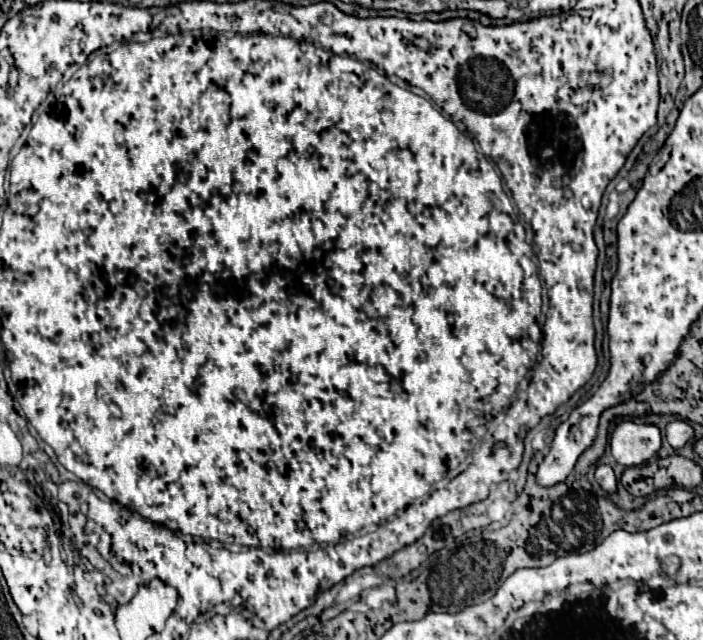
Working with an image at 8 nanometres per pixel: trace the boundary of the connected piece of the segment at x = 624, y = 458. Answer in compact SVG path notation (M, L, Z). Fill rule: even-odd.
M624 418L610 436L610 450L618 464L630 468L650 460L662 446L662 434L656 424L640 424Z

